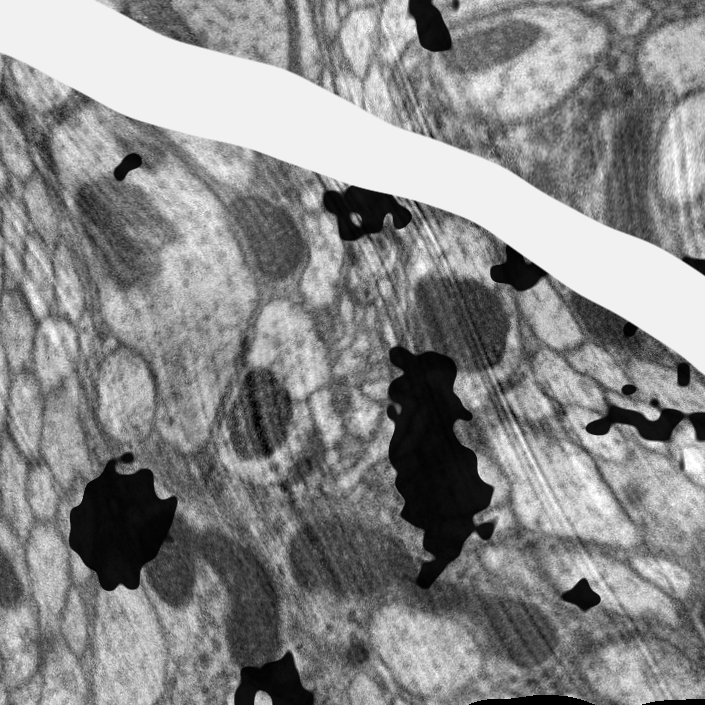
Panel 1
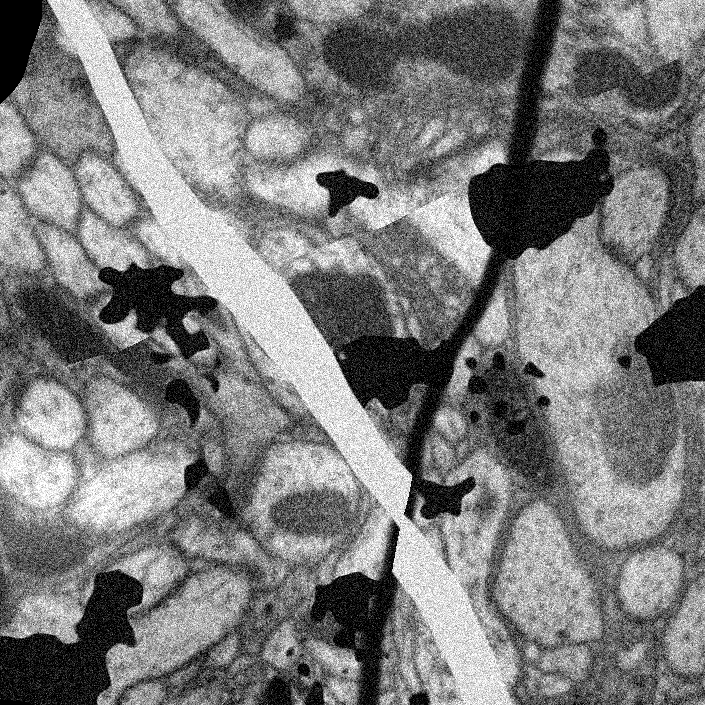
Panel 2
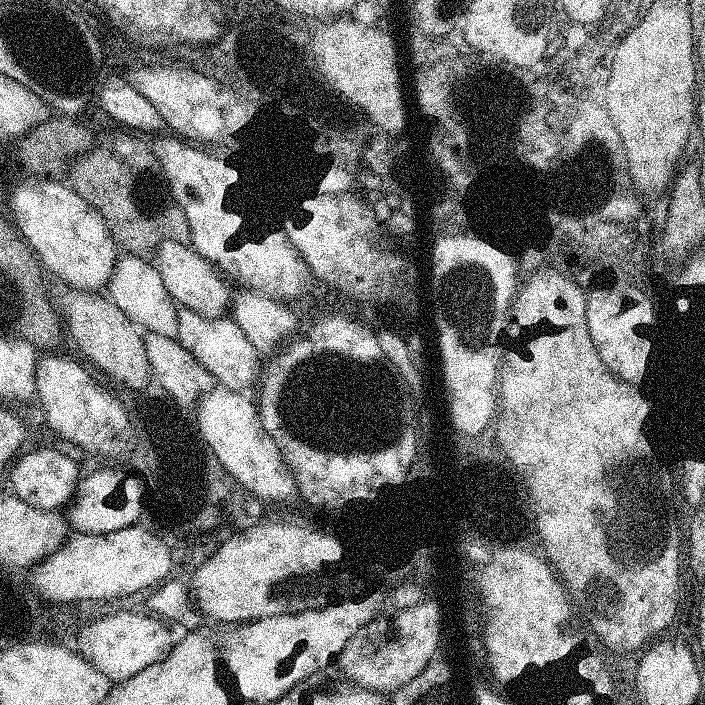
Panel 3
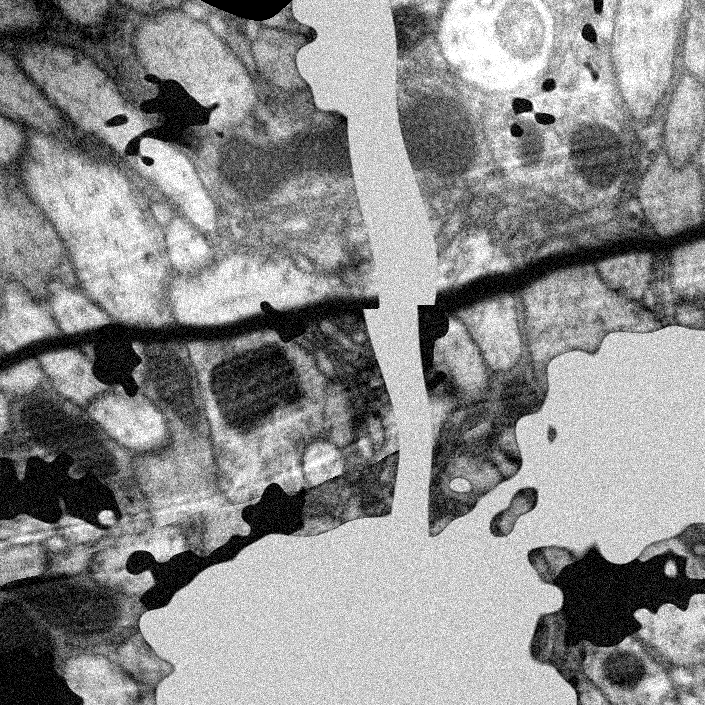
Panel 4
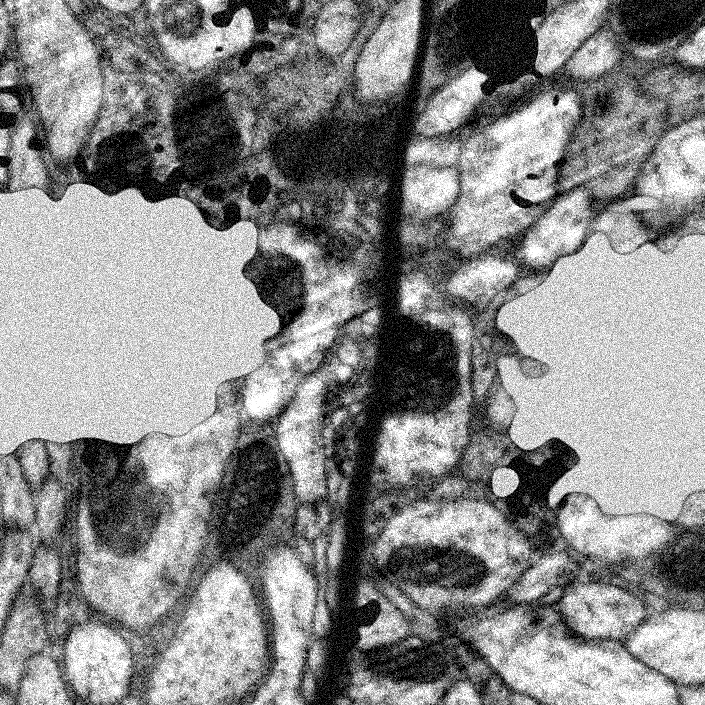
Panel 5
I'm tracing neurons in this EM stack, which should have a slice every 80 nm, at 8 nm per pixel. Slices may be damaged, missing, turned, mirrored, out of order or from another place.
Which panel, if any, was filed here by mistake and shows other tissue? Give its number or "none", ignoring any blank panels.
none

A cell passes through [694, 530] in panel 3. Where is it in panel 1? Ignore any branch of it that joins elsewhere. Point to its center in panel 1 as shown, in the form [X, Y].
[41, 213]

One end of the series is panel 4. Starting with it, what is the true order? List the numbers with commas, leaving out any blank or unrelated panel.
4, 2, 5, 1, 3

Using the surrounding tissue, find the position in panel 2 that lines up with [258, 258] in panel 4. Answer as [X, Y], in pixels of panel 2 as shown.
[344, 144]

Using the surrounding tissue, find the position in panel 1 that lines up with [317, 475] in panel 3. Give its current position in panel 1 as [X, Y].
[473, 255]

